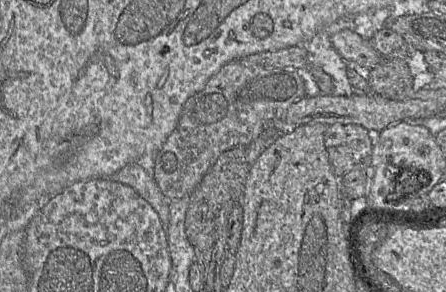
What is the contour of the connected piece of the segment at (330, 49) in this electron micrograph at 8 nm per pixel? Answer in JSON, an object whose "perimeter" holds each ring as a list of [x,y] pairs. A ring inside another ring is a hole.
{"perimeter":[[[320,30],[316,35],[312,37],[310,41],[308,41],[305,45],[295,45],[295,46],[305,46],[308,54],[308,62],[309,65],[318,65],[321,69],[327,73],[332,78],[332,83],[334,85],[334,93],[335,95],[352,95],[352,88],[349,83],[347,77],[347,62],[339,55],[339,53],[335,50],[334,46],[331,43],[330,36],[325,30]]]}

